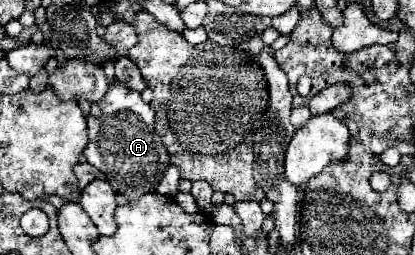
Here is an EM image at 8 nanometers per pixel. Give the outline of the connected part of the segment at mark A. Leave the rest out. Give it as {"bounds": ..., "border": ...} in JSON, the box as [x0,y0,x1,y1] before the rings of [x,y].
{"bounds":[84,82,170,200],"border":[[[116,82],[100,102],[92,104],[84,156],[92,166],[104,172],[110,186],[128,200],[138,200],[140,196],[154,192],[164,170],[170,166],[168,152],[154,130],[154,110],[140,98],[140,92]]]}

